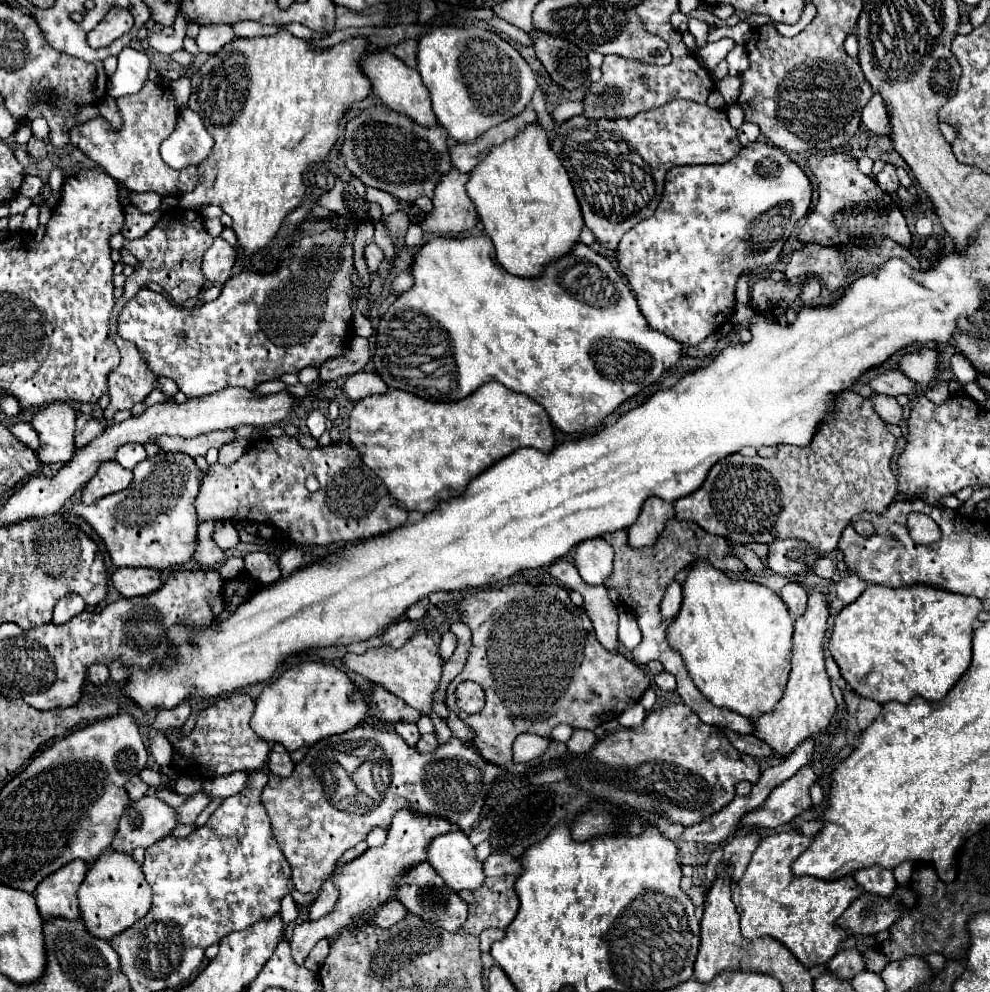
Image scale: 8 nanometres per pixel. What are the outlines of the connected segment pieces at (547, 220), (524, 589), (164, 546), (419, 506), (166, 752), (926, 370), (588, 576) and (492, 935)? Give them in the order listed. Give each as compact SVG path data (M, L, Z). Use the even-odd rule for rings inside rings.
M528 125L526 131L518 133L518 137L492 147L486 159L478 163L478 167L470 173L466 191L476 207L486 235L496 247L498 263L508 273L514 273L518 277L538 277L546 261L556 261L558 257L564 257L580 241L584 221L578 199L574 195L566 169L562 167L556 153L550 149L546 131L538 125Z
M516 583L516 585L504 585L500 589L466 593L462 601L456 605L458 613L462 615L462 621L472 631L472 649L464 665L464 671L448 685L446 705L454 713L458 713L466 725L470 725L476 731L472 745L482 753L482 757L486 757L486 761L494 765L504 767L510 773L524 773L528 767L536 763L544 763L566 753L566 745L558 741L550 741L548 751L542 757L538 757L532 763L514 765L512 743L520 733L536 733L550 739L550 731L558 723L568 723L574 729L594 731L598 725L616 719L626 707L638 703L644 691L652 685L650 677L636 663L630 663L624 655L610 653L600 645L586 611L574 607L568 595L570 591L560 585L532 587L532 585ZM468 679L478 683L486 693L484 709L474 715L466 715L464 711L460 711L454 695L456 685Z
M162 453L154 459L142 461L132 485L126 491L106 495L94 505L72 505L72 513L86 519L104 539L112 563L116 567L152 567L172 569L192 559L196 549L196 495L202 473L192 457L182 453Z
M494 381L482 385L478 391L474 391L474 395L456 403L432 403L400 389L392 389L384 395L364 397L350 411L348 433L352 445L360 451L362 461L366 461L366 465L378 473L390 495L404 509L420 513L432 511L442 499L462 495L470 479L520 447L534 447L544 453L554 449L554 429L542 405L524 393L510 391Z
M148 727L148 743L150 743L150 753L154 755L156 763L160 767L166 767L170 765L172 761L172 745L170 741L164 737L164 735L158 735L158 733L152 733L152 727Z
M920 347L912 353L906 353L902 359L900 359L900 371L910 377L912 381L916 383L932 383L936 379L936 369L938 369L938 351L936 349L926 349L926 347Z
M596 537L596 539L586 539L576 547L574 565L584 581L588 581L590 585L604 585L612 603L620 605L618 593L614 593L606 585L606 579L612 573L612 559L614 559L612 547L604 539Z
M486 929L486 931L482 931L482 935L480 935L480 951L482 953L488 953L490 951L490 945L494 941L502 939L502 937L504 937L504 931L502 929Z

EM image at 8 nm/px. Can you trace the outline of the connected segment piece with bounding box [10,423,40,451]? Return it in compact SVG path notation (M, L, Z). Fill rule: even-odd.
M16 423L16 425L10 427L10 431L12 431L12 435L14 435L16 439L20 439L20 441L26 443L26 445L30 445L34 451L40 447L38 433L34 433L34 429L30 427L30 423Z

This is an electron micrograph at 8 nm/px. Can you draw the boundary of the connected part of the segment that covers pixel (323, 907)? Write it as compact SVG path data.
M332 879L324 881L322 893L318 895L318 899L316 899L316 901L312 903L312 907L310 907L310 919L312 919L312 921L316 921L316 919L324 917L326 913L330 913L330 911L334 909L336 899L338 899L338 891L336 891L336 887L334 887Z

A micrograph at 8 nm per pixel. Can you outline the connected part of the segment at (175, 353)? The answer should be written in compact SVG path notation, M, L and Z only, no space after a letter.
M342 217L332 221L308 221L296 233L298 247L292 245L284 249L280 271L264 277L260 273L244 271L226 281L216 301L204 303L192 311L170 305L162 293L144 287L122 309L118 333L140 349L152 373L158 377L172 377L186 399L210 395L224 387L256 389L260 383L278 379L284 373L298 373L308 365L322 365L326 359L342 353L346 331L350 335L350 273L354 263L352 247L346 245L344 233L346 219Z

